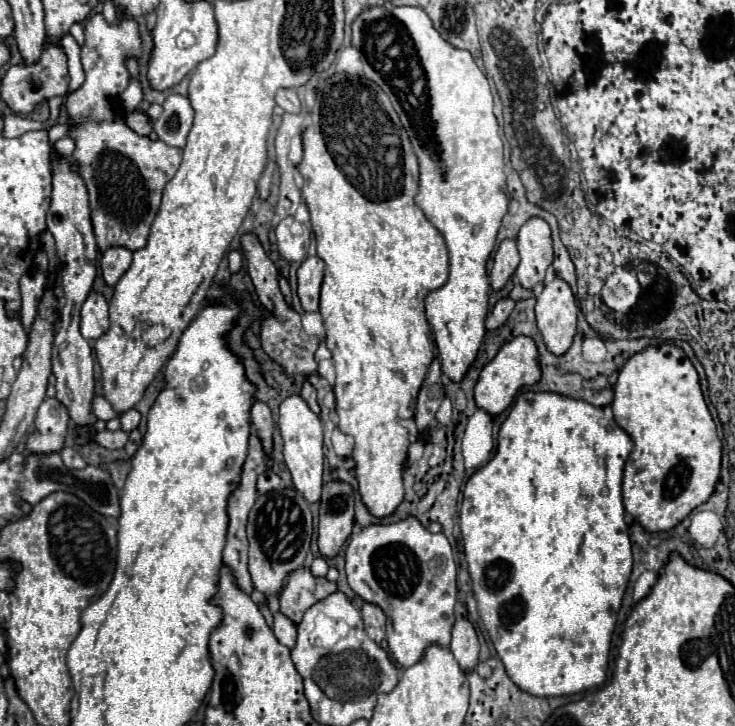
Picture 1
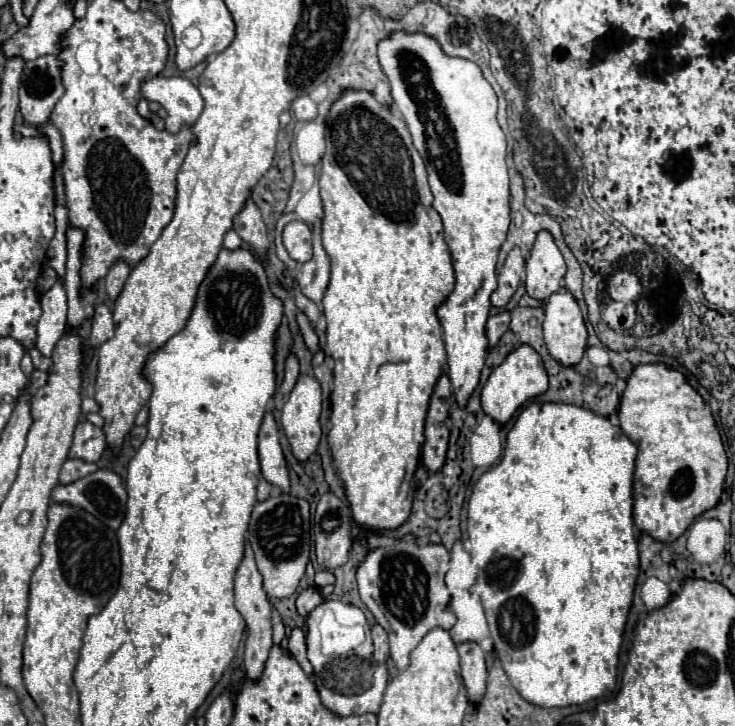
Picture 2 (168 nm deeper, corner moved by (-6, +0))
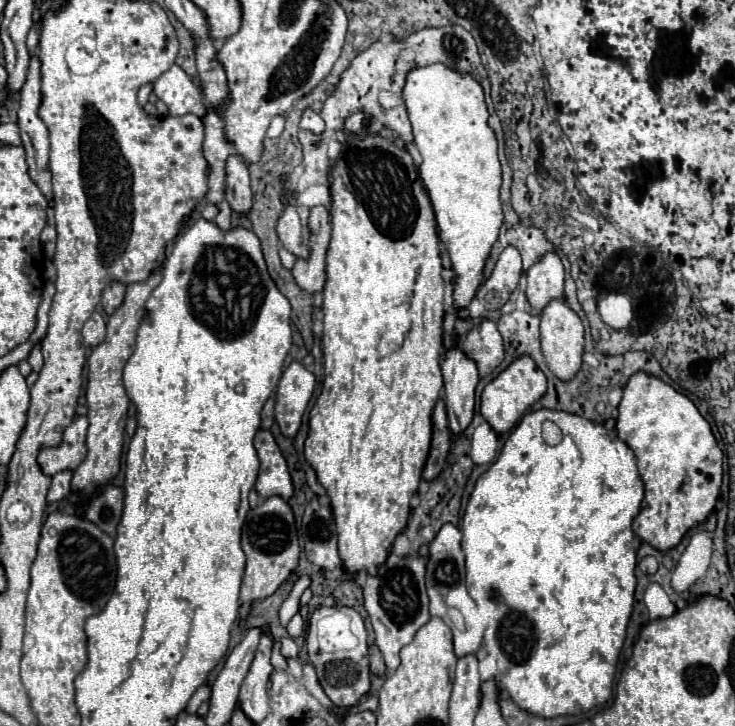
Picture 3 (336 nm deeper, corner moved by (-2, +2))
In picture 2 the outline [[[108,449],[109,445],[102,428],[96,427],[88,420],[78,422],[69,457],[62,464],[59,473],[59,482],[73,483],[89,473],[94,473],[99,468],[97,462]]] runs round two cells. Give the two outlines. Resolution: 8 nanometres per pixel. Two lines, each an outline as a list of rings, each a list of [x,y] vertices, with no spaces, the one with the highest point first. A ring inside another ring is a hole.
[[[88,420],[77,423],[69,457],[77,457],[88,463],[97,463],[108,449],[109,445],[102,428],[96,427]]]
[[[67,457],[59,473],[59,482],[61,484],[73,483],[89,473],[94,473],[98,468],[97,463],[88,463],[77,457]]]

